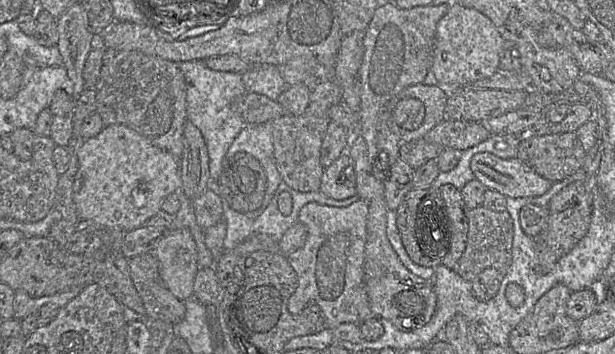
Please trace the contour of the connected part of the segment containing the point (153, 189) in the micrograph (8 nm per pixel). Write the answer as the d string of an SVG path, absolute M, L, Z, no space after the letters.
M105 125L99 134L85 140L78 151L78 171L73 182L73 199L83 224L92 230L119 228L127 233L144 226L161 210L166 197L181 191L181 188L180 161L128 126Z

